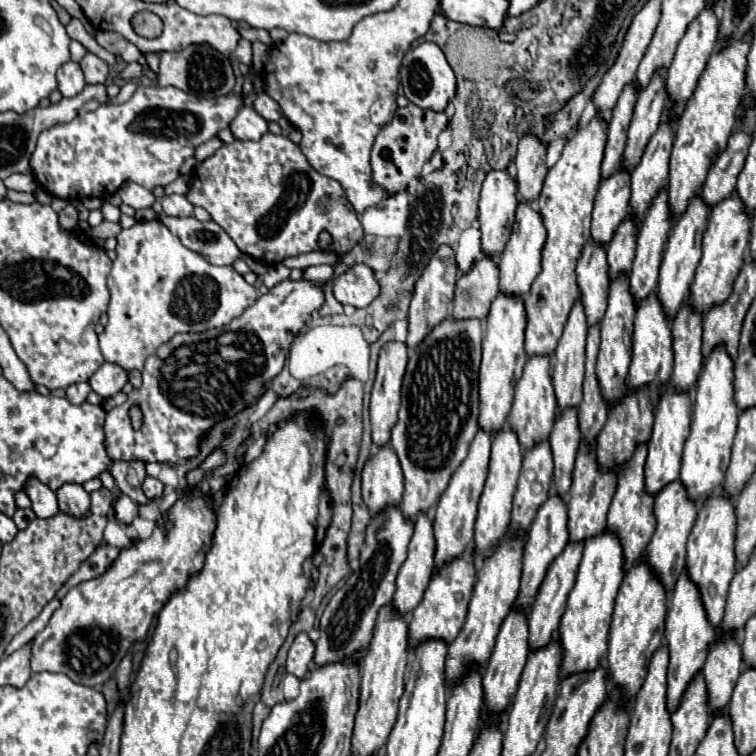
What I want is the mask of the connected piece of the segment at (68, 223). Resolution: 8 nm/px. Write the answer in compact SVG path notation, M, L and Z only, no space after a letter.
M68 201L68 205L58 213L58 217L60 217L62 227L66 227L66 229L70 229L70 231L76 229L76 223L78 223L78 211L76 211L76 207L74 207L70 201Z

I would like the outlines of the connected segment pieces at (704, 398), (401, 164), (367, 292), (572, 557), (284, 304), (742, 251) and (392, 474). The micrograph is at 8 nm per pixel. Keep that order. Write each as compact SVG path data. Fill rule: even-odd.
M724 343L716 345L712 353L704 359L704 367L696 385L698 387L694 395L694 413L690 435L684 443L680 481L688 489L690 499L702 501L724 483L726 467L730 463L730 447L736 435L736 423L740 413L734 399L734 359L728 355Z
M408 103L404 109L398 109L394 113L394 119L386 127L382 127L372 147L374 183L382 183L382 187L386 187L386 191L390 193L406 189L408 183L420 175L422 165L438 149L438 133L446 127L446 123L448 117L444 111L436 113L430 109L420 109L414 103Z
M364 263L352 265L334 281L334 297L344 305L368 307L378 295L380 283L376 281L374 271Z
M570 541L564 547L564 551L550 563L548 573L546 573L546 577L544 577L540 589L538 589L538 595L536 595L536 599L532 603L532 609L530 609L530 649L544 647L546 643L550 643L552 635L558 631L562 613L566 609L568 593L570 593L570 589L574 585L578 563L582 559L582 549L584 549L584 543L582 541Z
M282 281L272 287L266 295L260 295L254 305L250 305L240 317L232 319L226 327L202 331L202 333L178 333L168 343L156 349L154 355L146 359L142 387L128 393L126 403L114 407L106 415L104 435L106 451L112 461L142 461L142 463L160 463L176 467L182 461L196 457L200 453L200 441L210 433L210 429L222 421L238 415L250 407L258 397L262 397L266 385L282 371L288 349L296 333L306 325L312 311L320 309L324 303L324 293L318 283L312 281ZM140 403L144 425L140 431L130 431L128 407Z
M736 193L712 207L708 227L704 233L704 243L702 243L702 259L696 269L696 277L688 295L688 303L696 311L706 313L706 307L710 307L710 303L722 303L722 299L730 295L730 283L734 283L734 275L738 275L748 253L750 219L752 217L746 211L744 201Z
M382 445L362 469L362 497L374 513L382 503L400 503L404 475L392 445Z

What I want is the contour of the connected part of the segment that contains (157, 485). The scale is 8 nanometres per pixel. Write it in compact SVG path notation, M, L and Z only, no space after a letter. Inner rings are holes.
M146 477L142 489L146 491L148 499L160 499L162 493L164 493L164 485L158 479L154 479L154 477Z

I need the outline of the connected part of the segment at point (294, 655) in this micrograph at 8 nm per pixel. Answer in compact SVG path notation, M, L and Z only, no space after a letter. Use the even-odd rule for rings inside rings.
M300 633L288 651L286 669L288 669L288 673L302 679L308 673L312 659L314 659L314 643L310 641L310 637L306 633Z

